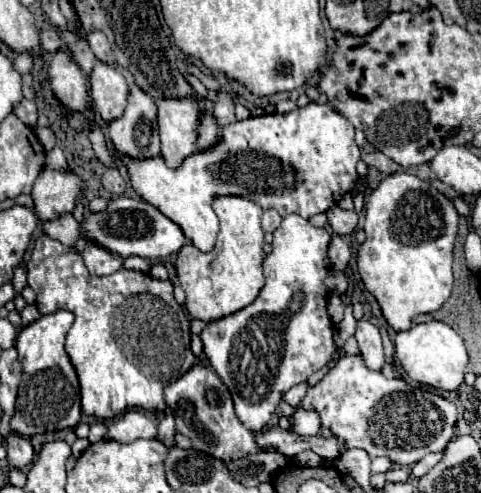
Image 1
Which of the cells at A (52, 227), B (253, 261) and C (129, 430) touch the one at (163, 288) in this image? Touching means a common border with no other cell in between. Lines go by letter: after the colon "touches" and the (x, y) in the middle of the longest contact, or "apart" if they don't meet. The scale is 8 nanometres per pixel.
A: touches (58, 241)
B: touches (187, 312)
C: touches (127, 411)

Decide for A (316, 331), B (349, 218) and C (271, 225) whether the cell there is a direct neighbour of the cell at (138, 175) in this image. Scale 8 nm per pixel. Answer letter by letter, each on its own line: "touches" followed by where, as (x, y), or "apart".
A: touches (295, 214)
B: touches (330, 207)
C: touches (274, 209)

